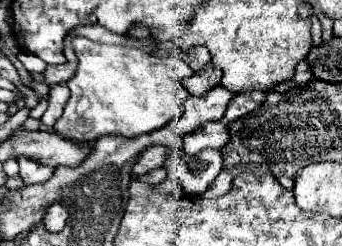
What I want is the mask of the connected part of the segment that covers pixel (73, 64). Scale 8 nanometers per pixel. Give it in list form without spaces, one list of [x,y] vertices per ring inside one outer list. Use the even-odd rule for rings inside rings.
[[[69,34],[64,41],[63,53],[67,62],[64,65],[56,65],[56,67],[48,67],[46,69],[46,83],[48,85],[66,83],[74,75],[74,71],[76,71],[78,65],[78,60],[72,45],[74,37],[75,35]]]

